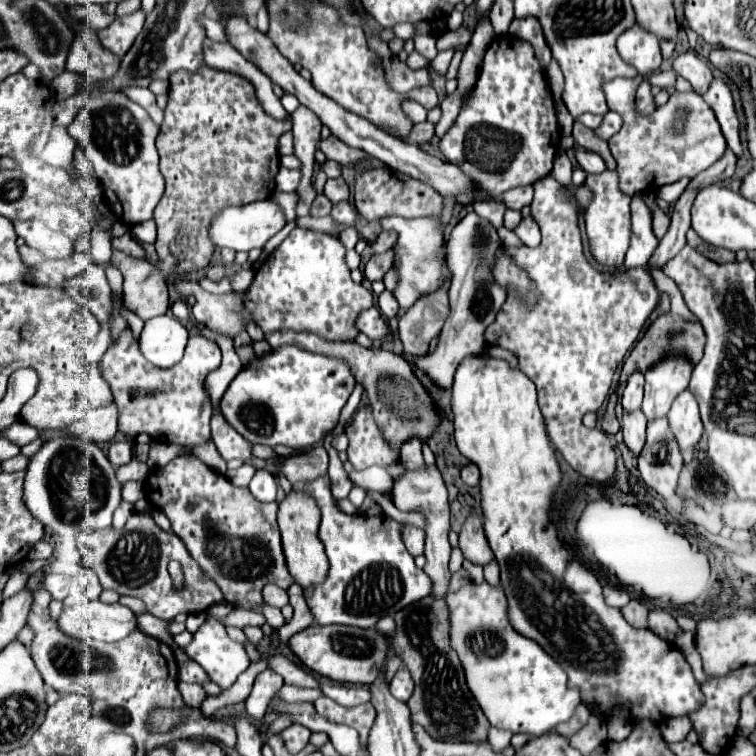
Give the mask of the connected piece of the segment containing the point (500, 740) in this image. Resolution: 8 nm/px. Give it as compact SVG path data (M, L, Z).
M490 727L490 731L488 731L488 741L490 741L496 749L508 747L508 745L510 745L510 737L512 737L512 733L500 731L500 729L494 729L494 727Z

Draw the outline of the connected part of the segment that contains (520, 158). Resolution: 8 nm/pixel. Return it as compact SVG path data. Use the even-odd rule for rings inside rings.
M496 35L484 55L480 77L458 113L452 127L440 137L438 151L448 163L454 163L474 185L476 197L498 199L504 191L524 185L534 185L538 179L546 177L552 171L552 161L560 145L560 129L556 121L554 101L548 87L548 81L542 73L534 49L528 41L522 41L514 35Z

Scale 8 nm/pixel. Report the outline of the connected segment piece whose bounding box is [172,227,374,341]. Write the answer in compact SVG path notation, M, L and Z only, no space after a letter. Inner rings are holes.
M296 227L258 269L244 295L244 303L230 303L230 293L212 295L204 291L198 281L188 277L174 279L172 287L184 297L196 297L196 311L192 311L192 315L198 323L230 337L244 331L244 323L252 319L262 331L276 331L276 327L308 327L308 331L316 331L316 335L324 335L324 339L352 341L358 333L354 319L362 309L372 307L374 297L366 287L350 279L344 253L346 249L340 235Z

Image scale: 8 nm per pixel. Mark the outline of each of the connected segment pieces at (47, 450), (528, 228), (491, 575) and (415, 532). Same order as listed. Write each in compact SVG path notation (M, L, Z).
M62 433L44 441L38 453L30 457L22 501L44 527L58 535L106 529L112 525L112 513L122 503L122 483L116 479L114 465L94 441Z
M532 215L522 217L522 221L514 227L514 233L520 237L520 241L528 247L536 247L540 243L540 227L534 221Z
M492 561L488 563L488 567L484 567L484 577L492 587L500 585L500 569L498 569L497 561Z
M402 525L402 541L408 549L408 553L412 553L414 557L424 555L424 531L414 527L414 525Z

